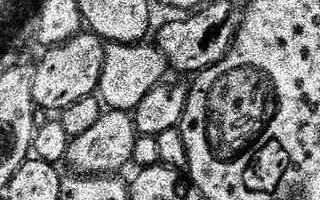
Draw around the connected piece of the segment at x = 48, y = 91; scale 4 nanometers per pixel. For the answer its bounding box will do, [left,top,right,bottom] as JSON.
[33,32,105,112]

